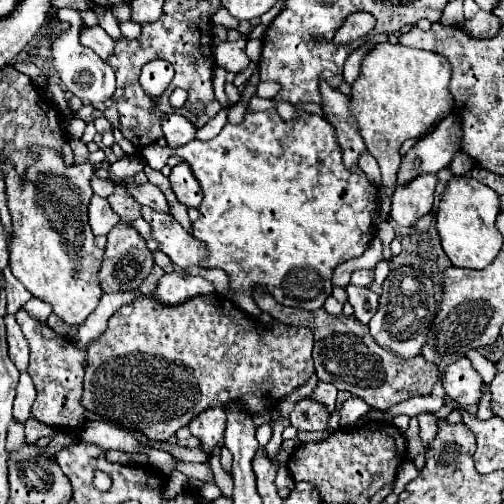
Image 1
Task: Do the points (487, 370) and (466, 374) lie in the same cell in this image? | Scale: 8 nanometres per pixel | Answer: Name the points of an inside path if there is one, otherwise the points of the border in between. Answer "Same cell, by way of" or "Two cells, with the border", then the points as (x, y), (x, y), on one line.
Two cells, with the border (465, 357), (469, 358), (472, 361), (474, 368), (477, 370), (477, 372), (479, 372), (481, 378), (483, 378), (483, 382), (486, 387)

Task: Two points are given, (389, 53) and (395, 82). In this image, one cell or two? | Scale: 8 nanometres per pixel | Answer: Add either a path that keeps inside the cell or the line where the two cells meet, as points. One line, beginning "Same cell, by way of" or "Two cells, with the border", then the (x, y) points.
Same cell, by way of (396, 66)

